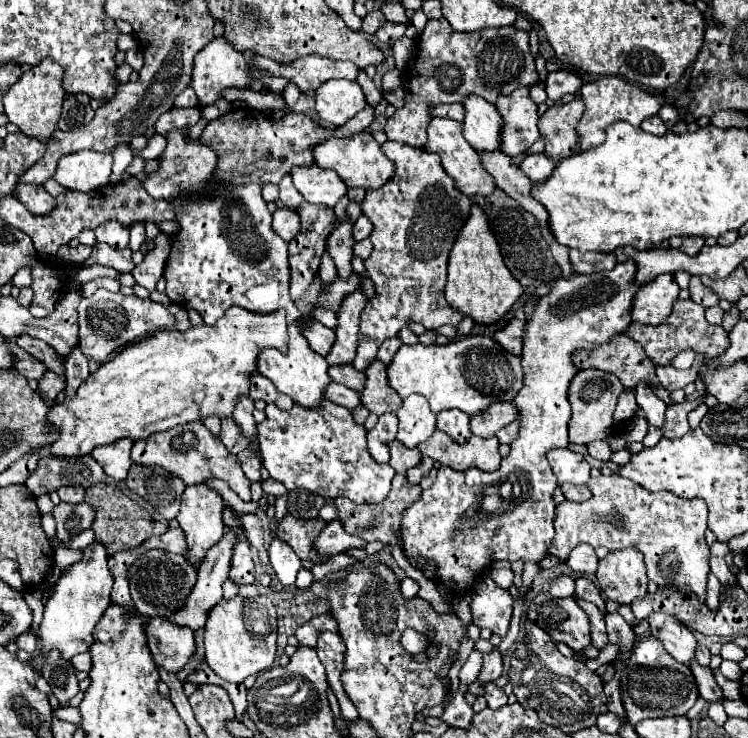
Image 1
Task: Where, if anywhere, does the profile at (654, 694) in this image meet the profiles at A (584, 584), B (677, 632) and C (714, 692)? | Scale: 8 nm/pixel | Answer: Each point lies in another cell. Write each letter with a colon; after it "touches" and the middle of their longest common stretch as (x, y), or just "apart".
A: apart
B: touches (666, 650)
C: touches (694, 679)

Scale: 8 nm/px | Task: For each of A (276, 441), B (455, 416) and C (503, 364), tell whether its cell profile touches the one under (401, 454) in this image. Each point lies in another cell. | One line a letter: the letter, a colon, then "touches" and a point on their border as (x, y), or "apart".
A: touches (392, 467)
B: apart
C: apart

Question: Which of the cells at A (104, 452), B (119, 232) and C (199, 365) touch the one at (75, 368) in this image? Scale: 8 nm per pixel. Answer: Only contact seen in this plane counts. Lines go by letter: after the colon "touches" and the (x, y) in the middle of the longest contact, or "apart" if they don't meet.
A: apart
B: apart
C: touches (78, 386)

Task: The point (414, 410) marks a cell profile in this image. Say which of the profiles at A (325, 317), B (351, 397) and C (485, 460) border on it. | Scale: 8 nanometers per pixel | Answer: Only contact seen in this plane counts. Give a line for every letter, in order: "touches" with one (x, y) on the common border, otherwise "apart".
A: apart
B: apart
C: touches (427, 439)

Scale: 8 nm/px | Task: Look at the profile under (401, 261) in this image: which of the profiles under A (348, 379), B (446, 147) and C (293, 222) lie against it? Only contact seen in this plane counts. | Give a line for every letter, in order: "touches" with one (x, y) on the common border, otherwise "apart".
A: touches (355, 368)
B: touches (447, 173)
C: apart

